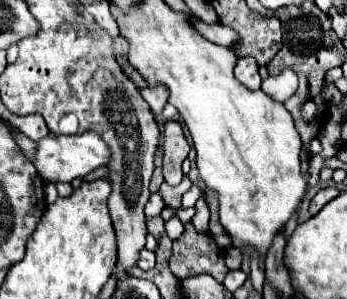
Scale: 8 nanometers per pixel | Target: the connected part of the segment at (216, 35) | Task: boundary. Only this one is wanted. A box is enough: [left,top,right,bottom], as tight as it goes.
[189,16,237,48]

